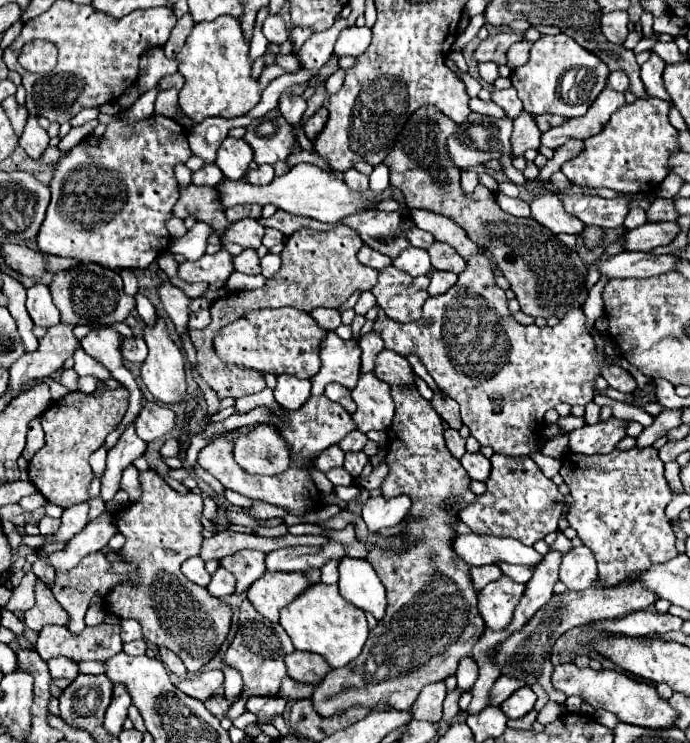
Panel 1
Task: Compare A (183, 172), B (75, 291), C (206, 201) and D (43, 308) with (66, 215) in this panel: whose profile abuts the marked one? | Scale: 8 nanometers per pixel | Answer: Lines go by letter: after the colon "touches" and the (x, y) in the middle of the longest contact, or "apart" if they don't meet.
A: touches (174, 174)
B: touches (99, 265)
C: touches (176, 201)
D: apart

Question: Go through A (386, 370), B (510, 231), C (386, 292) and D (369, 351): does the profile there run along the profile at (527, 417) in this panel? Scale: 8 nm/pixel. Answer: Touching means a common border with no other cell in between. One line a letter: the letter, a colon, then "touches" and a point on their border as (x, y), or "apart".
A: touches (395, 352)
B: touches (569, 309)
C: touches (412, 320)
D: touches (380, 337)

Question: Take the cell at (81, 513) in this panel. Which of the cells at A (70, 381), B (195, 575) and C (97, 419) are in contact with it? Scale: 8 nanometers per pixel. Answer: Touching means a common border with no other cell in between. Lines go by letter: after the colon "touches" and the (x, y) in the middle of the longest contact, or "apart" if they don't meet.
A: apart
B: apart
C: touches (75, 504)

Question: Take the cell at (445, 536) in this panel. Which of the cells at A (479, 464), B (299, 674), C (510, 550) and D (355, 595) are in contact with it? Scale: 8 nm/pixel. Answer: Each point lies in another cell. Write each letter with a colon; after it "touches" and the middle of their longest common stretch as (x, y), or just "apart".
A: touches (465, 469)
B: touches (324, 678)
C: touches (455, 552)
D: touches (383, 586)

